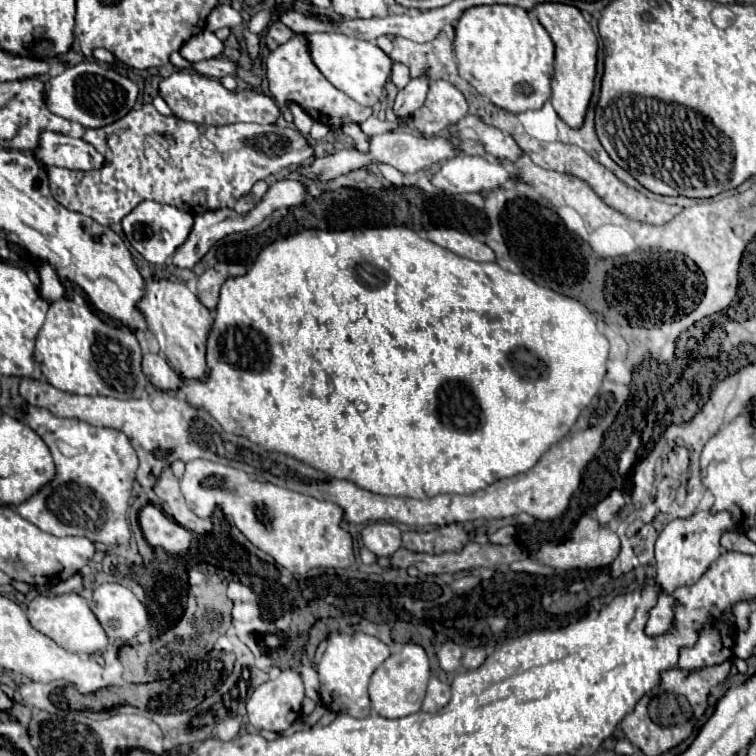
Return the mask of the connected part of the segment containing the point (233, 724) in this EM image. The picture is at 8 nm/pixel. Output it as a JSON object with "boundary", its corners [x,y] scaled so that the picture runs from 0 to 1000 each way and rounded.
{"boundary":[[[302,950],[286,958],[286,974],[291,979],[307,979],[315,974],[315,968],[317,968],[317,955],[312,950]]]}

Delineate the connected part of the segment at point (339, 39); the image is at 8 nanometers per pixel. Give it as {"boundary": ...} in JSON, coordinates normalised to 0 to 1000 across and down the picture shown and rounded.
{"boundary":[[[415,42],[402,45],[402,50],[407,56],[413,82],[437,111],[442,111],[447,119],[452,119],[479,140],[492,143],[503,132],[508,111],[519,95],[519,79],[497,58],[455,48],[452,42]]]}

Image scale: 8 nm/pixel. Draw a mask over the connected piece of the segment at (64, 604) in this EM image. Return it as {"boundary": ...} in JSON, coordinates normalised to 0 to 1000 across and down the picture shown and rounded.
{"boundary":[[[98,783],[82,786],[82,788],[53,788],[50,786],[37,799],[37,820],[50,836],[61,839],[79,857],[85,857],[90,862],[98,862],[98,865],[135,862],[140,857],[140,852],[143,852],[140,836],[135,833],[132,823],[122,812],[116,796],[108,788],[98,786]]]}

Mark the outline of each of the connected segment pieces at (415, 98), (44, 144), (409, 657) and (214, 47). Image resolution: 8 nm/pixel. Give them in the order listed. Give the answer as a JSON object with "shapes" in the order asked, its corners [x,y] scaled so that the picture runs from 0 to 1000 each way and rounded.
{"shapes":[[[[542,106],[537,116],[532,116],[521,132],[521,151],[526,156],[542,153],[556,138],[561,138],[561,127],[566,122],[566,106]]],[[[66,172],[53,175],[50,193],[42,204],[56,220],[79,220],[90,225],[127,225],[138,217],[138,206],[119,190],[111,190],[111,185]]],[[[534,852],[534,860],[526,865],[513,868],[505,881],[489,897],[489,929],[492,937],[508,950],[534,950],[556,939],[558,926],[563,921],[563,907],[569,897],[569,878],[566,868],[558,854],[553,852]]],[[[270,40],[270,42],[254,48],[249,56],[243,56],[235,69],[249,82],[265,82],[265,79],[286,77],[294,69],[294,63],[296,63],[296,58],[280,42]]]]}

